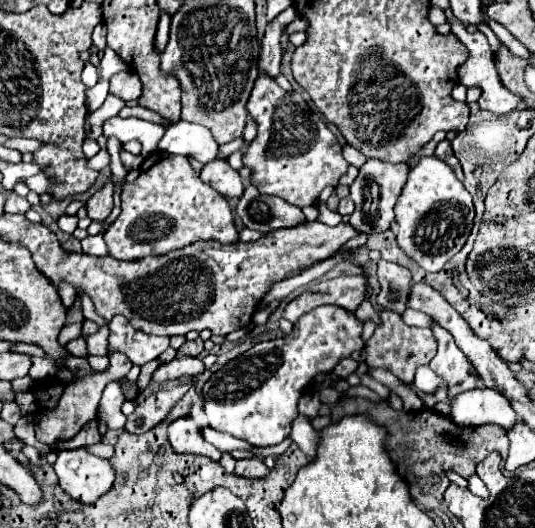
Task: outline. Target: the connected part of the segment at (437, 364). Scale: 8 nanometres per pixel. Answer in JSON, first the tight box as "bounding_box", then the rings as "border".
{"bounding_box":[430,324,480,398],"border":[[[438,324],[432,328],[436,340],[438,340],[438,354],[432,358],[430,368],[448,384],[448,398],[472,390],[474,386],[480,386],[480,378],[470,376],[472,364],[466,360],[464,352],[454,344],[454,338]]]}

